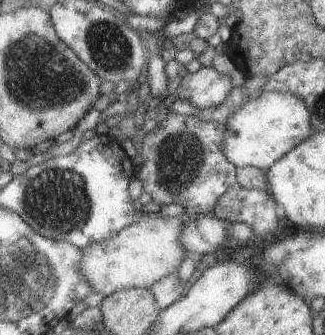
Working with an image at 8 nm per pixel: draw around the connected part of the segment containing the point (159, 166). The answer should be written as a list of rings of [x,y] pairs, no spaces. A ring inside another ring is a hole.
[[[138,30],[142,40],[146,42],[146,52],[150,58],[146,76],[150,78],[150,98],[158,100],[156,114],[164,112],[164,120],[156,124],[156,128],[144,136],[142,146],[142,170],[140,182],[144,184],[144,192],[154,198],[154,202],[162,204],[184,204],[188,208],[186,218],[210,216],[218,206],[218,200],[238,182],[238,168],[226,156],[224,142],[228,124],[204,120],[200,116],[182,116],[172,112],[172,102],[168,96],[168,74],[166,62],[162,60],[162,48],[166,44],[166,36],[158,32]]]

